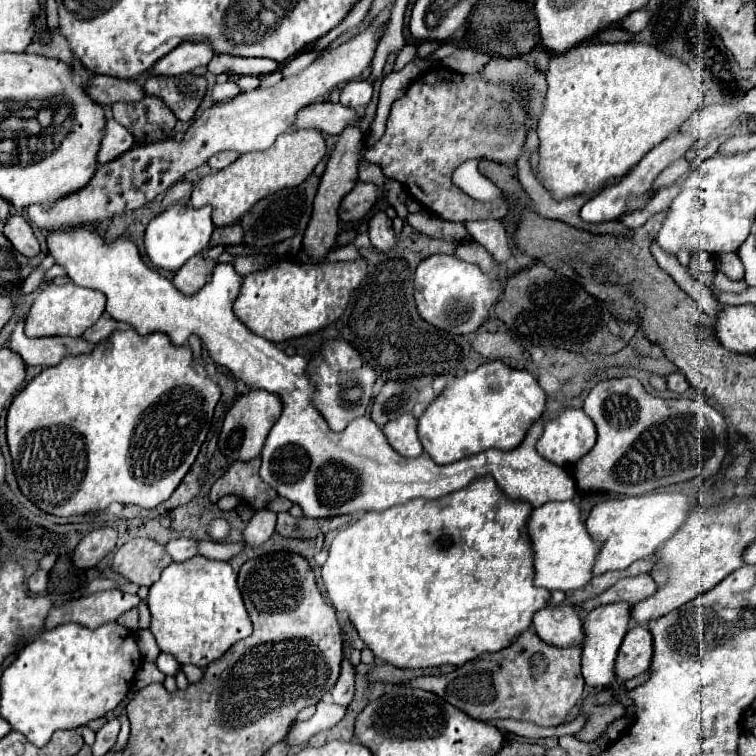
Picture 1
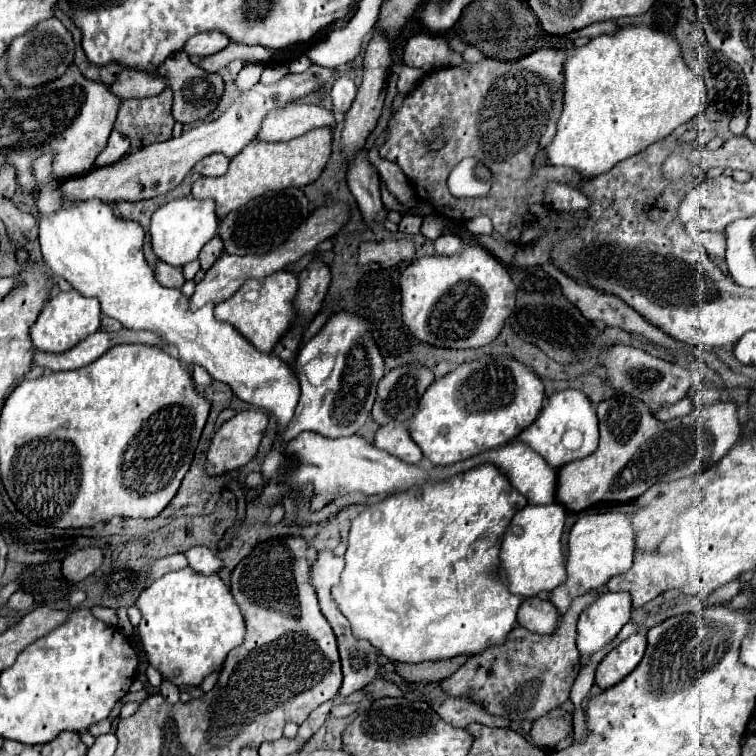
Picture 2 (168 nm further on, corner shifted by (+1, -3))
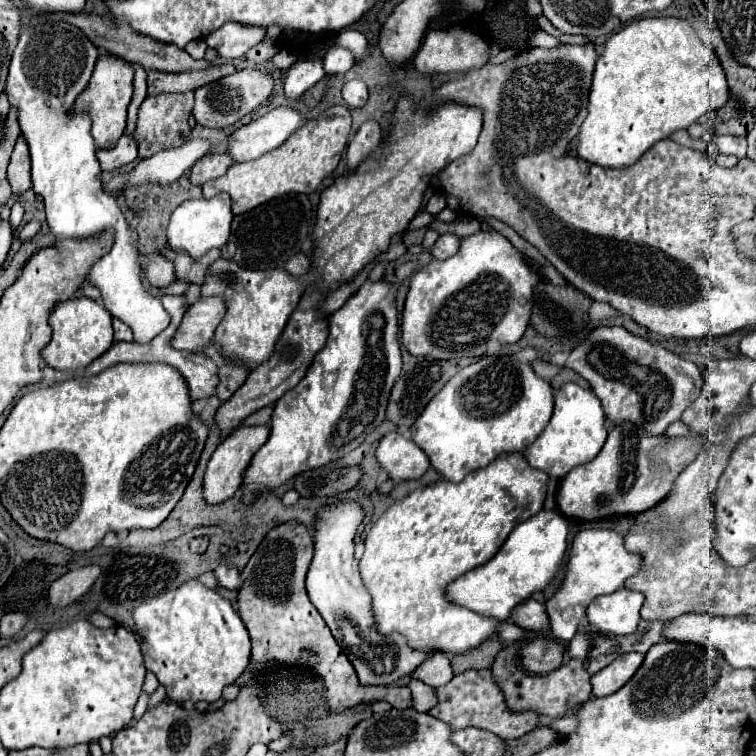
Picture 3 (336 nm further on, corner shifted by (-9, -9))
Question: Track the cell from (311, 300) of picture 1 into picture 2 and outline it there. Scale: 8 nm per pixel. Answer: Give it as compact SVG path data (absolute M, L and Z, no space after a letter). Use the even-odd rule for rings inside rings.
M276 271L264 279L248 279L230 299L216 305L216 319L230 323L246 341L250 341L258 351L272 351L278 339L290 329L296 311L292 299L296 297L298 281L292 271Z

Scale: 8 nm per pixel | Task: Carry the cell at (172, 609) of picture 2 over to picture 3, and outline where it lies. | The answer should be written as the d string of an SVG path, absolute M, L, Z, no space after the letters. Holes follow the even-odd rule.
M196 579L182 583L180 587L152 597L134 611L134 623L142 635L142 655L144 667L152 671L158 681L166 687L166 693L172 701L216 701L222 695L222 689L234 683L250 661L250 637L240 615L234 611L232 603L218 595L214 589L202 585Z

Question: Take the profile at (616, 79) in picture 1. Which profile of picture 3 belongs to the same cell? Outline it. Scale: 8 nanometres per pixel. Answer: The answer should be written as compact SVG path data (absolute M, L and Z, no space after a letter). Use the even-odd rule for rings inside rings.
M644 17L624 25L606 43L596 61L588 97L588 115L580 125L576 155L592 165L622 169L634 165L652 145L668 139L674 131L686 129L708 111L718 111L728 101L726 75L714 55L690 27L676 17Z

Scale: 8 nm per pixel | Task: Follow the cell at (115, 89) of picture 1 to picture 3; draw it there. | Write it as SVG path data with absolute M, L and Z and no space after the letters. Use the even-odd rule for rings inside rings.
M230 63L206 69L206 71L186 71L186 73L148 71L148 95L194 91L194 89L198 89L210 81L216 81L224 75L230 75L234 71L236 71L236 67Z

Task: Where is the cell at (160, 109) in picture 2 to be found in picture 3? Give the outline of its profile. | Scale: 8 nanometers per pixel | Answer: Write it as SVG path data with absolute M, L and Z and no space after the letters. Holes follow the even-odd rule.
M172 93L172 95L156 95L156 97L146 97L144 103L140 105L138 111L138 121L136 121L136 131L132 133L134 141L138 143L138 157L146 159L150 155L156 155L158 151L178 147L182 145L188 135L188 117L194 105L194 93Z

